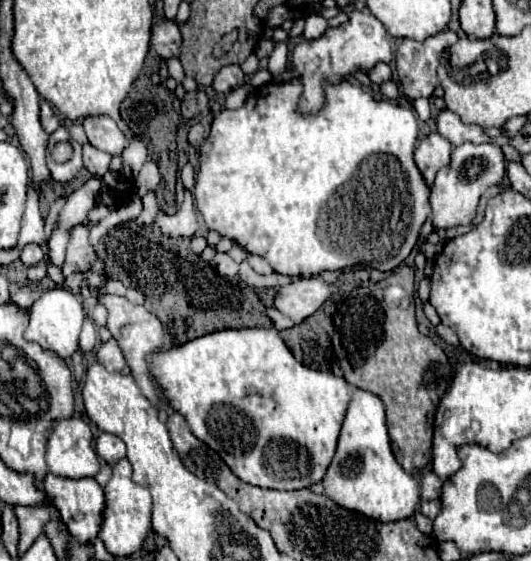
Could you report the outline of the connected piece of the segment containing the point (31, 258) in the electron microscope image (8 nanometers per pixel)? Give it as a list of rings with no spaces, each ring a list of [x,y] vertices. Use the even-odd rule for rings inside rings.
[[[29,243],[29,245],[25,245],[25,247],[23,247],[23,251],[21,251],[21,261],[23,261],[27,267],[37,265],[41,259],[43,259],[43,251],[41,251],[41,247],[39,247],[39,245]]]

